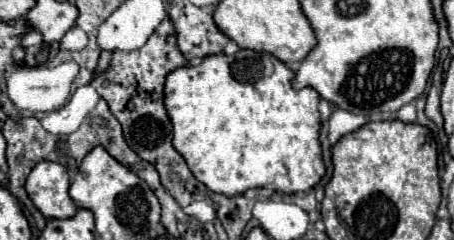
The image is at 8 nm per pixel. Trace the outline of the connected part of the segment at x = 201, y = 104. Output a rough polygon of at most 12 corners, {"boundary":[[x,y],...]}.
{"boundary":[[239,49],[167,75],[173,147],[227,197],[325,175],[319,95]]}

